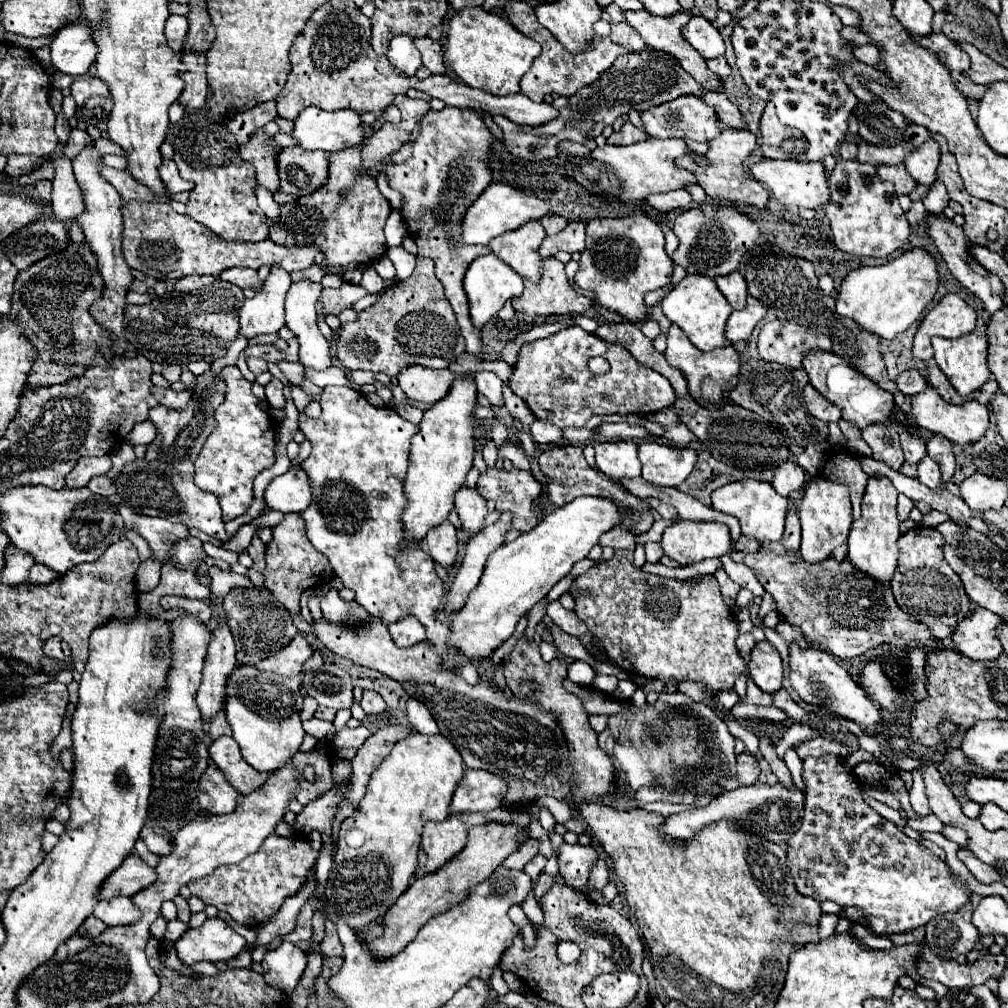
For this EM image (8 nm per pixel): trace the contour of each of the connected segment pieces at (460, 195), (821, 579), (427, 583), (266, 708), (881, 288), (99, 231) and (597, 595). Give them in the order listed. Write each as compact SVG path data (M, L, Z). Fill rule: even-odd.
M445 107L443 111L427 111L421 117L421 131L415 137L413 155L401 163L385 165L389 185L401 193L401 215L407 225L407 235L417 243L417 255L435 261L435 275L445 287L461 335L467 341L467 353L481 357L481 329L473 329L469 321L469 301L463 291L463 277L471 261L489 253L487 245L467 245L461 237L465 211L493 181L489 169L489 155L493 135L483 123L483 115L473 109Z
M795 511L787 513L783 537L777 543L761 543L761 549L745 555L743 563L753 569L763 589L773 595L779 615L797 625L807 641L821 641L839 659L859 657L895 639L917 641L925 649L939 649L929 627L915 621L897 605L891 587L853 569L847 557L843 561L827 557L817 565L803 561L799 555L799 517Z
M325 387L323 393L321 393L321 415L317 419L311 419L307 417L305 413L299 415L299 429L305 433L305 437L309 439L311 443L311 455L301 463L301 469L307 473L309 477L309 485L311 485L311 493L313 493L313 503L301 513L301 517L305 519L305 533L307 533L307 539L313 543L313 547L317 551L321 551L323 555L327 555L327 559L331 561L333 565L333 571L337 577L343 579L345 587L347 589L353 589L355 591L355 601L371 615L371 617L377 617L381 619L385 625L389 623L395 623L395 621L401 621L405 615L415 615L423 627L427 629L427 643L433 645L433 649L439 651L439 655L443 653L443 647L445 647L445 639L449 635L449 625L445 619L441 619L441 611L443 611L443 597L445 597L445 589L443 589L443 581L437 577L435 573L435 565L433 565L433 559L417 545L413 545L411 549L405 549L405 551L399 551L395 545L399 545L401 537L403 537L403 525L401 525L401 509L405 507L405 493L403 493L403 481L405 481L405 475L407 475L407 465L409 465L409 443L411 443L411 437L419 431L417 425L409 423L407 419L403 419L399 413L387 409L387 407L373 407L367 403L367 399L351 389L351 387Z
M239 665L229 673L223 711L233 729L233 739L239 743L243 759L257 771L273 773L287 765L299 751L305 737L299 719L299 711L303 707L303 695L299 687L299 675L283 677L275 673L263 673L249 665Z
M913 247L885 265L859 267L851 271L841 283L837 295L837 313L851 317L865 331L877 337L895 339L921 317L937 291L937 283L939 273L935 259L923 247Z
M93 143L85 145L85 149L73 159L73 173L85 201L85 211L77 215L75 219L85 235L85 243L91 247L91 251L97 257L97 271L103 279L103 293L97 301L93 301L93 305L89 307L89 313L105 331L113 333L115 337L123 337L123 309L127 303L125 295L133 283L133 275L125 259L121 257L123 217L121 217L119 205L123 201L117 189L113 189L113 185L101 177L101 169L103 169L103 155L93 147Z
M617 549L609 561L597 563L577 577L569 591L577 603L577 617L589 627L599 649L629 675L659 681L701 681L711 689L711 693L719 693L721 689L731 689L735 679L745 671L745 661L735 647L739 635L737 621L725 605L713 575L697 577L697 581L649 575L633 565L633 551ZM577 589L591 589L591 593L581 595Z

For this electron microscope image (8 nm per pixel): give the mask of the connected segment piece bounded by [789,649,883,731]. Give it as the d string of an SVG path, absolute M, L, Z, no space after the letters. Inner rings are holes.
M789 649L789 679L795 691L801 695L805 703L811 703L815 707L825 707L833 713L839 713L851 721L855 721L863 731L875 725L883 723L883 711L877 707L867 693L861 689L859 683L851 677L847 669L843 669L829 653L819 651L819 649L809 649L801 653L801 649Z

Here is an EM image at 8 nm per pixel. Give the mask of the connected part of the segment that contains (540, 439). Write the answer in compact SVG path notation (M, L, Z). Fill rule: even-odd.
M533 421L529 427L529 433L535 443L539 445L557 445L563 443L563 433L559 427L545 423L545 421Z

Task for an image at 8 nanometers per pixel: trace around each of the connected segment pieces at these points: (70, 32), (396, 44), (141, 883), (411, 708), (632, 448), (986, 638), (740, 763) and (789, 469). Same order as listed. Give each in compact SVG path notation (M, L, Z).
M83 23L65 25L51 43L51 61L67 75L83 75L97 53L99 47L93 41L93 29Z
M397 35L393 37L387 59L405 75L415 75L417 69L423 65L421 63L421 53L413 43L413 37L409 35Z
M131 853L125 857L123 865L107 877L99 891L99 899L113 899L119 895L133 897L133 893L149 887L157 881L155 867L149 867L139 855Z
M409 699L409 703L407 703L407 719L409 719L409 723L413 725L413 729L417 733L423 733L423 735L437 735L439 733L439 727L437 727L435 719L425 709L425 705L421 705L417 699Z
M617 441L617 443L593 443L595 461L601 473L609 479L621 477L639 477L641 463L637 459L635 441Z
M983 607L965 617L953 633L953 647L969 659L997 659L1003 653L997 629L1003 619Z
M741 753L737 755L737 773L735 777L729 777L723 781L725 789L735 789L735 787L743 787L743 785L753 785L759 777L759 763L755 759L755 755L751 753Z
M785 461L775 469L773 483L775 491L783 497L789 497L791 491L801 491L805 485L805 471L795 461Z

